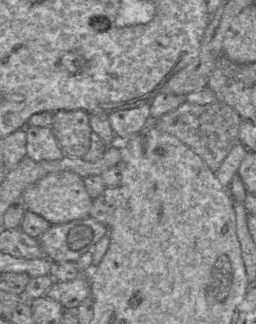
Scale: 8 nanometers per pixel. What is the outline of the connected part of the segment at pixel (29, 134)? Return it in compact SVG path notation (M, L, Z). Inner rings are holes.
M26 126L27 157L34 161L61 160L65 153L51 127Z

